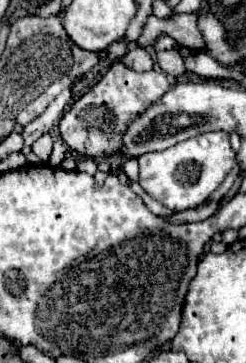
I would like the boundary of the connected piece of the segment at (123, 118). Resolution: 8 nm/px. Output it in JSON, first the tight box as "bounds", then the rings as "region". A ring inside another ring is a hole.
{"bounds":[59,61,171,157],"region":[[[115,61],[109,71],[95,83],[83,97],[79,97],[71,109],[59,121],[59,133],[63,141],[81,155],[103,157],[111,153],[119,153],[121,135],[129,121],[141,115],[153,101],[157,101],[163,93],[171,89],[167,75],[155,67],[151,71],[139,73],[129,69],[123,61]]]}

